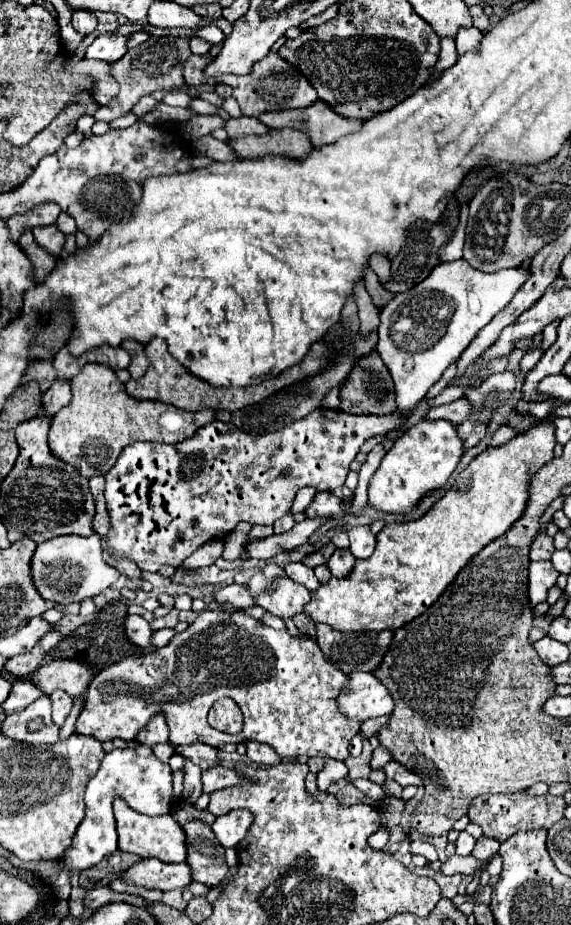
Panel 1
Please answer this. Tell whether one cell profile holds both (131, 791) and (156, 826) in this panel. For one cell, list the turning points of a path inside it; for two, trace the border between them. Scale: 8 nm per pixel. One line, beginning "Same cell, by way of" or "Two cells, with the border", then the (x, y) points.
Two cells, with the border (118, 849), (117, 829), (113, 812), (113, 800), (115, 798), (122, 798), (133, 810), (139, 811), (141, 814), (151, 816), (170, 814)

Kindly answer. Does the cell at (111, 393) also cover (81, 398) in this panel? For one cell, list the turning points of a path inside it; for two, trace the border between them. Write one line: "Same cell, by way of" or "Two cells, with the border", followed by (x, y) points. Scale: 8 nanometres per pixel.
Same cell, by way of (98, 401)

